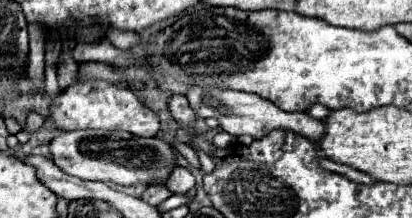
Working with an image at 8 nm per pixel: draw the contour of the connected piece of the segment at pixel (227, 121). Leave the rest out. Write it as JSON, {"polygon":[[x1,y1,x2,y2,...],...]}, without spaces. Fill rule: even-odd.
{"polygon":[[190,86,186,92,186,98,190,102,190,108,200,116,200,118,210,118,214,116,220,122,220,128,234,134,250,134,252,138,262,138,274,128,284,128,292,130,296,134,306,136,314,144,318,144,318,138,324,132,324,126,320,120,310,118,304,112,284,112,274,102,260,98,258,94,246,94,246,92,236,92,236,90,222,90,222,88,208,88,208,86]]}

